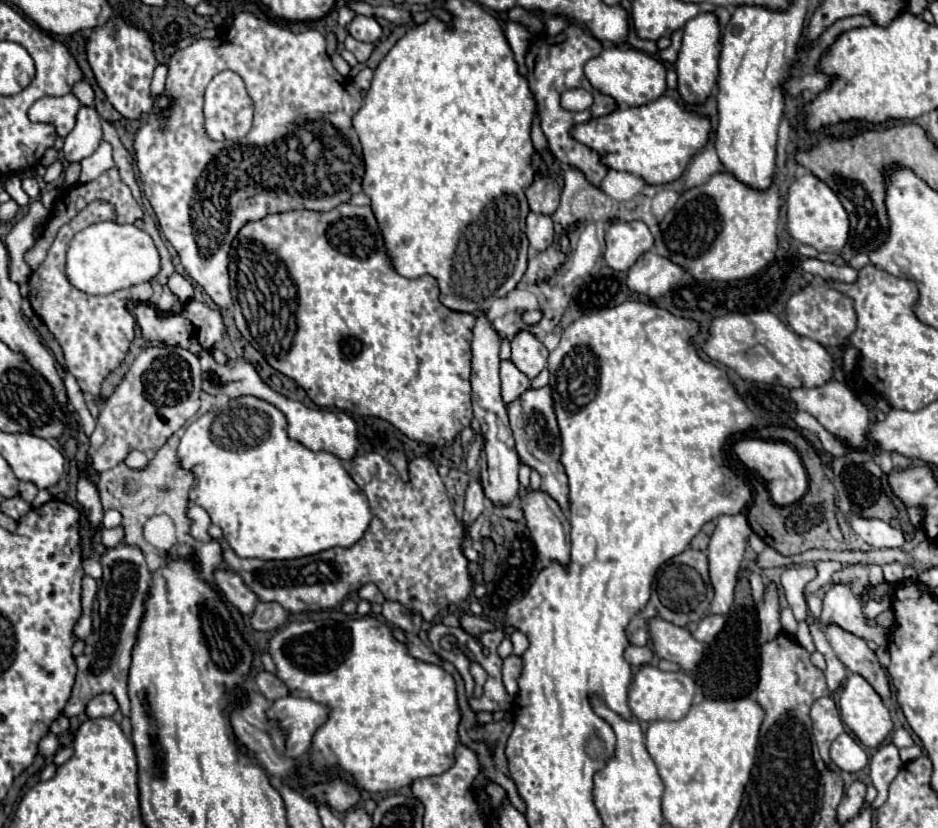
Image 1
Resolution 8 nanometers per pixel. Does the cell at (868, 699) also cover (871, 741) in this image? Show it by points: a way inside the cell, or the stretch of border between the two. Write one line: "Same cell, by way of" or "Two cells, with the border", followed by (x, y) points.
Same cell, by way of (877, 718)

